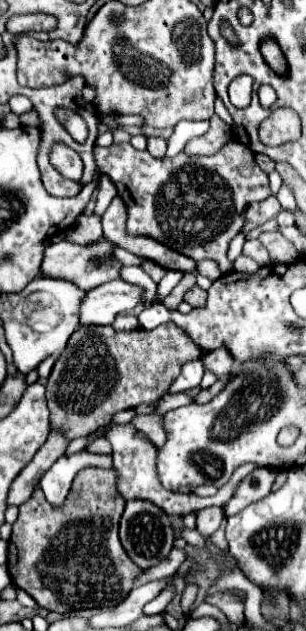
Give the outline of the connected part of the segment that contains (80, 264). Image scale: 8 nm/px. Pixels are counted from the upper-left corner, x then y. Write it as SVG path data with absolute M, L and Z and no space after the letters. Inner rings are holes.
M104 237L90 245L78 245L78 243L70 243L70 241L60 241L56 245L48 245L44 263L42 263L42 275L68 277L68 281L74 281L78 287L92 291L92 289L120 277L122 263L118 259L114 259L112 251L114 251L114 243L110 243Z

